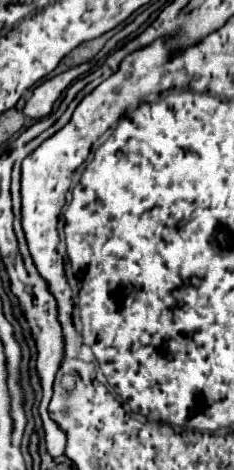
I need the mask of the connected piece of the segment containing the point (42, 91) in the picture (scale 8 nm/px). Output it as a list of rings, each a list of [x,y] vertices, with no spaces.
[[[93,61],[85,62],[81,66],[75,66],[63,74],[57,74],[53,76],[51,80],[45,80],[43,84],[39,84],[33,92],[33,96],[27,100],[25,108],[23,108],[23,114],[29,118],[29,120],[39,120],[39,118],[45,118],[51,110],[53,110],[53,104],[55,100],[61,96],[61,92],[81,74],[89,72],[93,67]]]

